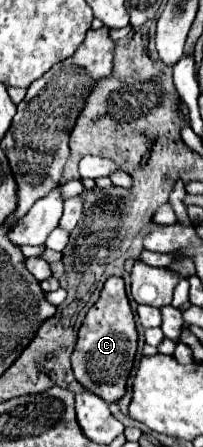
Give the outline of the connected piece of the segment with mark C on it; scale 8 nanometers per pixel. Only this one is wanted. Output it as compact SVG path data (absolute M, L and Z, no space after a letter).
M109 277L103 285L97 303L87 311L83 325L79 329L77 345L71 357L73 373L77 381L91 393L99 395L107 403L117 401L125 393L125 383L135 359L135 351L137 351L137 329L125 295L125 281L123 277Z

